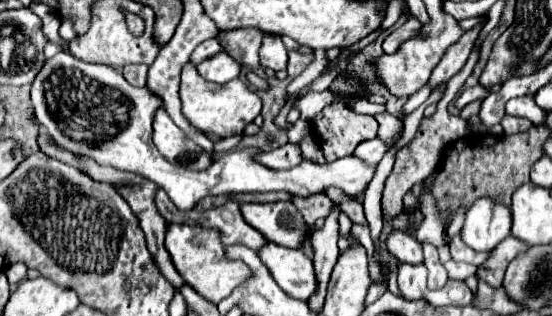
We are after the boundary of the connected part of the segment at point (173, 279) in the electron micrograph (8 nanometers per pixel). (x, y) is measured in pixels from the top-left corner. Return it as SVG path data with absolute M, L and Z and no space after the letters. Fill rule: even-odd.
M39 134L39 148L41 148L47 156L51 156L51 158L57 158L57 160L61 160L61 162L67 162L67 164L71 164L71 166L77 166L77 168L85 170L91 178L95 178L95 180L99 180L99 182L109 182L109 184L113 184L113 186L119 190L119 194L127 200L127 204L131 206L133 214L139 218L141 228L143 228L145 238L147 238L147 248L151 250L151 256L155 258L155 264L159 266L161 274L175 286L177 292L185 286L183 278L177 274L177 270L175 270L175 266L173 266L173 262L171 262L171 258L169 258L169 254L167 254L167 250L165 250L165 246L163 246L163 240L165 240L165 234L167 234L167 222L159 216L159 212L157 212L157 208L155 208L153 194L155 194L159 188L157 188L153 182L149 182L149 180L145 180L145 178L141 178L141 176L137 176L137 174L123 174L123 172L119 172L119 170L113 170L113 168L107 168L107 166L99 166L99 164L95 164L95 162L93 162L91 158L87 158L87 156L79 156L79 158L77 158L77 156L71 154L69 150L63 150L63 148L59 148L59 146L51 146L47 134Z

